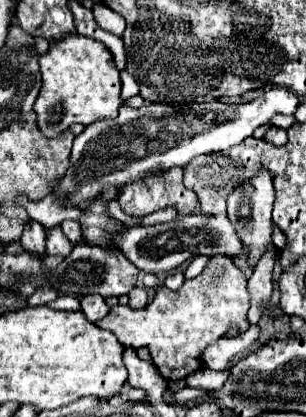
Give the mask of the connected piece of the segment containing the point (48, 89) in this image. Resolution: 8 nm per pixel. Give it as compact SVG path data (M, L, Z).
M68 35L60 43L50 45L48 53L40 55L40 73L42 89L36 99L36 115L38 127L46 137L56 137L74 123L86 127L118 115L118 107L122 105L120 73L102 43L82 35Z

